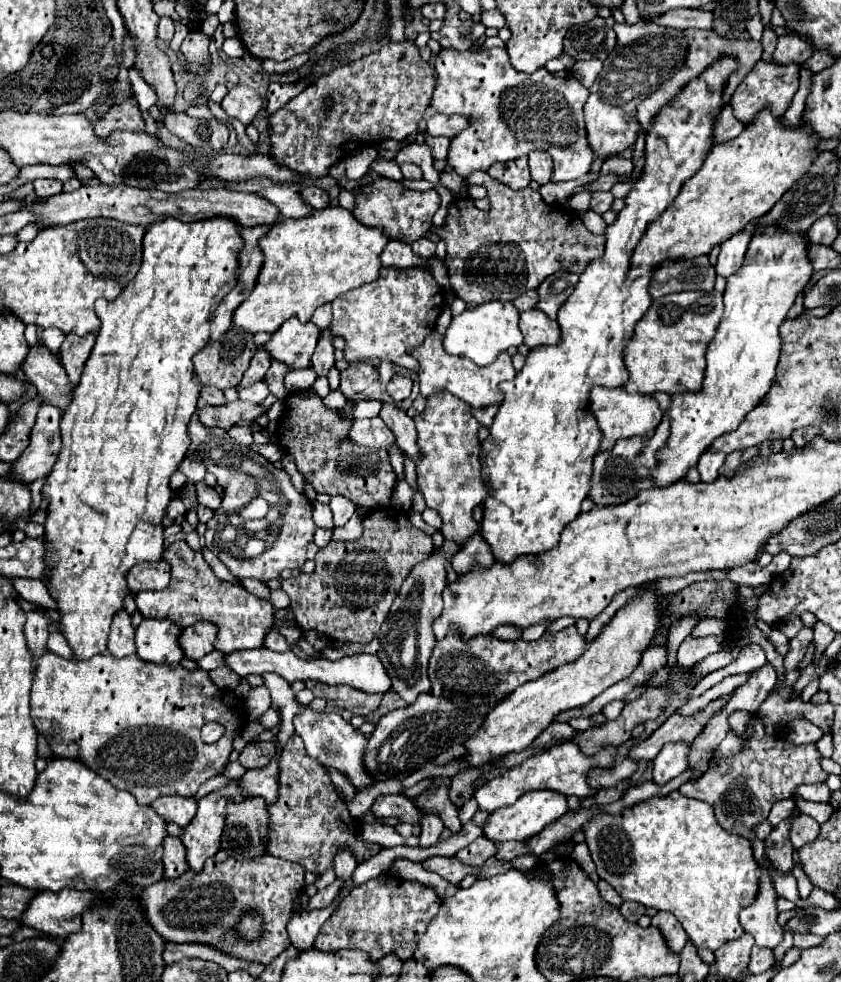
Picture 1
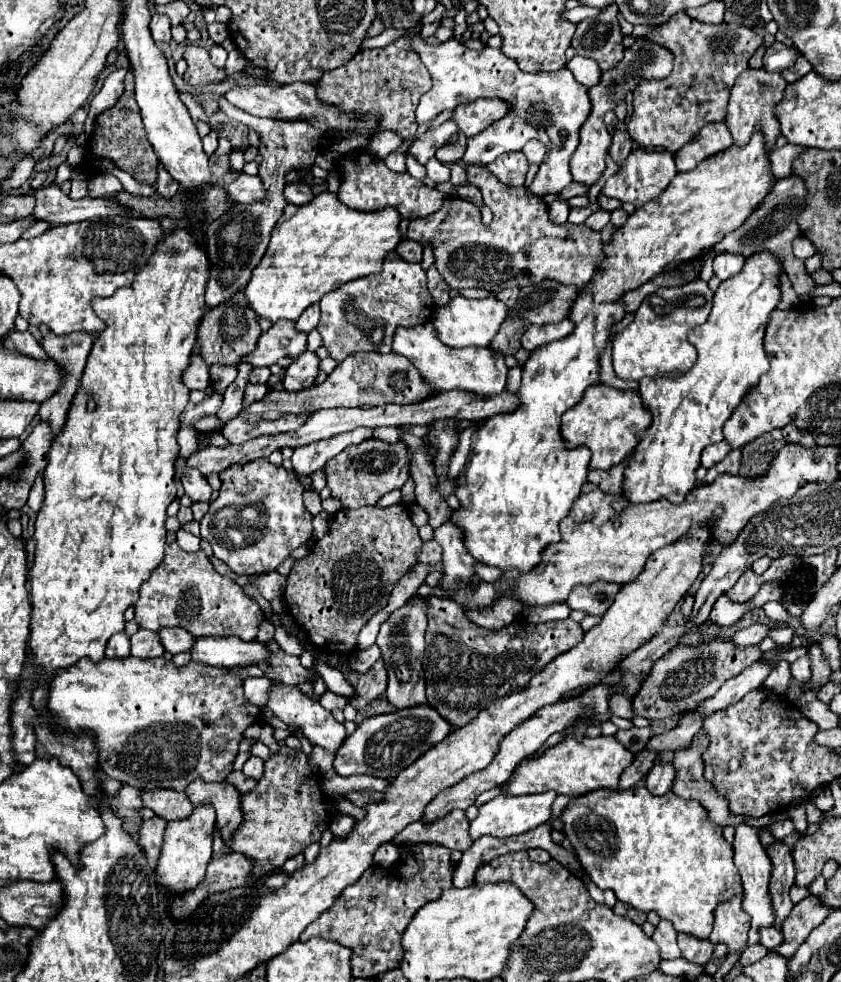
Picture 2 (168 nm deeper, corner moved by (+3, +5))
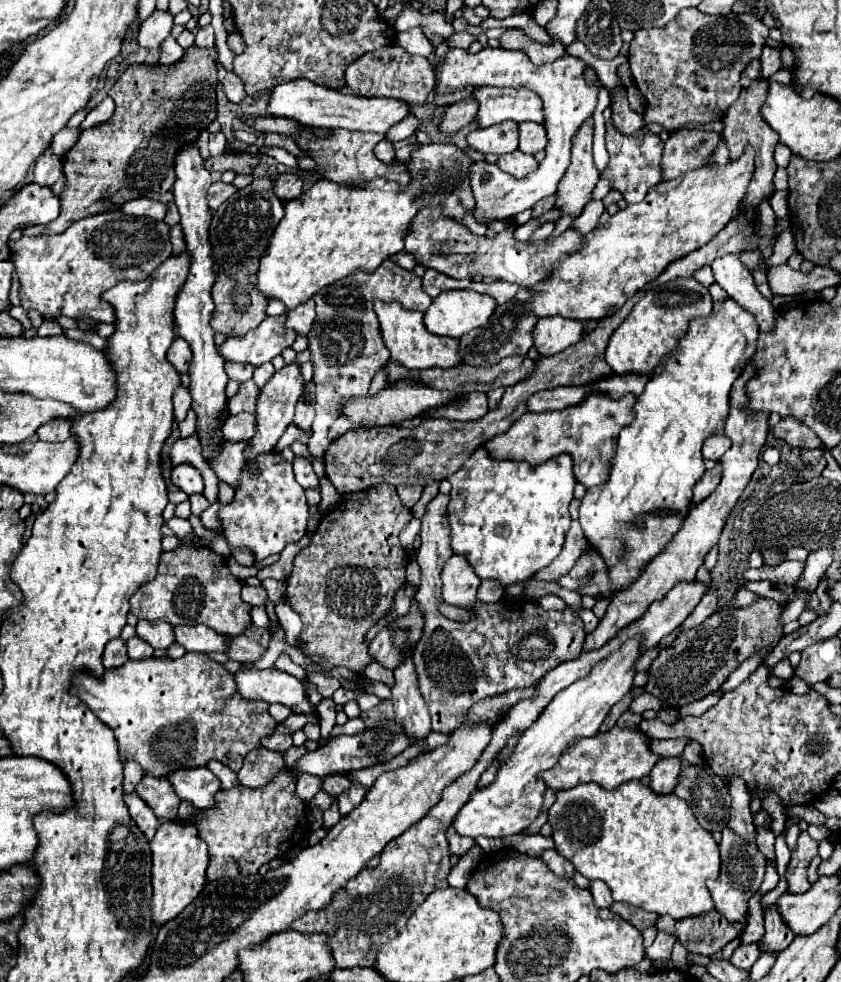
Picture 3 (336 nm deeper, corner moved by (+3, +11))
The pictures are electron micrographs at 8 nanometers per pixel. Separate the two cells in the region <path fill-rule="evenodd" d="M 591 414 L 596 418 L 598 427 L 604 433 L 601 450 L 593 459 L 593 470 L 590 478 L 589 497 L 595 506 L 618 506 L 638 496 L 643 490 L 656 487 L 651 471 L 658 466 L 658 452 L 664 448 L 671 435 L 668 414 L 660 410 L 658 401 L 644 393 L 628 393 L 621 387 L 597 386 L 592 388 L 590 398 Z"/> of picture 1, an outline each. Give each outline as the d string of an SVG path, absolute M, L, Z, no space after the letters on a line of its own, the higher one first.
M597 386L596 388L592 388L590 408L591 414L596 418L598 427L604 433L601 442L602 451L613 449L616 441L619 441L619 439L636 436L652 436L665 414L665 412L660 410L658 401L652 395L628 393L628 390L624 389L623 386Z
M665 413L652 436L619 439L613 449L600 450L593 459L593 470L590 478L591 489L589 489L587 497L594 501L595 506L618 506L634 499L643 490L655 488L651 471L658 466L657 454L660 449L664 448L670 435L670 421L668 414Z

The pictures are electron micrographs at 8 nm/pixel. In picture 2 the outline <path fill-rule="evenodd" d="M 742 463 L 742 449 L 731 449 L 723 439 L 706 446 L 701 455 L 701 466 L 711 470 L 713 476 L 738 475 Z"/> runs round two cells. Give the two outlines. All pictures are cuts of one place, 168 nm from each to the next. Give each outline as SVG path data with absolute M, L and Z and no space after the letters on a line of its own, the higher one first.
M723 439L722 442L717 442L706 446L701 455L701 466L709 469L715 464L721 463L721 460L728 456L728 452L732 450L731 445Z
M732 449L721 463L711 467L713 476L738 475L742 463L742 449Z

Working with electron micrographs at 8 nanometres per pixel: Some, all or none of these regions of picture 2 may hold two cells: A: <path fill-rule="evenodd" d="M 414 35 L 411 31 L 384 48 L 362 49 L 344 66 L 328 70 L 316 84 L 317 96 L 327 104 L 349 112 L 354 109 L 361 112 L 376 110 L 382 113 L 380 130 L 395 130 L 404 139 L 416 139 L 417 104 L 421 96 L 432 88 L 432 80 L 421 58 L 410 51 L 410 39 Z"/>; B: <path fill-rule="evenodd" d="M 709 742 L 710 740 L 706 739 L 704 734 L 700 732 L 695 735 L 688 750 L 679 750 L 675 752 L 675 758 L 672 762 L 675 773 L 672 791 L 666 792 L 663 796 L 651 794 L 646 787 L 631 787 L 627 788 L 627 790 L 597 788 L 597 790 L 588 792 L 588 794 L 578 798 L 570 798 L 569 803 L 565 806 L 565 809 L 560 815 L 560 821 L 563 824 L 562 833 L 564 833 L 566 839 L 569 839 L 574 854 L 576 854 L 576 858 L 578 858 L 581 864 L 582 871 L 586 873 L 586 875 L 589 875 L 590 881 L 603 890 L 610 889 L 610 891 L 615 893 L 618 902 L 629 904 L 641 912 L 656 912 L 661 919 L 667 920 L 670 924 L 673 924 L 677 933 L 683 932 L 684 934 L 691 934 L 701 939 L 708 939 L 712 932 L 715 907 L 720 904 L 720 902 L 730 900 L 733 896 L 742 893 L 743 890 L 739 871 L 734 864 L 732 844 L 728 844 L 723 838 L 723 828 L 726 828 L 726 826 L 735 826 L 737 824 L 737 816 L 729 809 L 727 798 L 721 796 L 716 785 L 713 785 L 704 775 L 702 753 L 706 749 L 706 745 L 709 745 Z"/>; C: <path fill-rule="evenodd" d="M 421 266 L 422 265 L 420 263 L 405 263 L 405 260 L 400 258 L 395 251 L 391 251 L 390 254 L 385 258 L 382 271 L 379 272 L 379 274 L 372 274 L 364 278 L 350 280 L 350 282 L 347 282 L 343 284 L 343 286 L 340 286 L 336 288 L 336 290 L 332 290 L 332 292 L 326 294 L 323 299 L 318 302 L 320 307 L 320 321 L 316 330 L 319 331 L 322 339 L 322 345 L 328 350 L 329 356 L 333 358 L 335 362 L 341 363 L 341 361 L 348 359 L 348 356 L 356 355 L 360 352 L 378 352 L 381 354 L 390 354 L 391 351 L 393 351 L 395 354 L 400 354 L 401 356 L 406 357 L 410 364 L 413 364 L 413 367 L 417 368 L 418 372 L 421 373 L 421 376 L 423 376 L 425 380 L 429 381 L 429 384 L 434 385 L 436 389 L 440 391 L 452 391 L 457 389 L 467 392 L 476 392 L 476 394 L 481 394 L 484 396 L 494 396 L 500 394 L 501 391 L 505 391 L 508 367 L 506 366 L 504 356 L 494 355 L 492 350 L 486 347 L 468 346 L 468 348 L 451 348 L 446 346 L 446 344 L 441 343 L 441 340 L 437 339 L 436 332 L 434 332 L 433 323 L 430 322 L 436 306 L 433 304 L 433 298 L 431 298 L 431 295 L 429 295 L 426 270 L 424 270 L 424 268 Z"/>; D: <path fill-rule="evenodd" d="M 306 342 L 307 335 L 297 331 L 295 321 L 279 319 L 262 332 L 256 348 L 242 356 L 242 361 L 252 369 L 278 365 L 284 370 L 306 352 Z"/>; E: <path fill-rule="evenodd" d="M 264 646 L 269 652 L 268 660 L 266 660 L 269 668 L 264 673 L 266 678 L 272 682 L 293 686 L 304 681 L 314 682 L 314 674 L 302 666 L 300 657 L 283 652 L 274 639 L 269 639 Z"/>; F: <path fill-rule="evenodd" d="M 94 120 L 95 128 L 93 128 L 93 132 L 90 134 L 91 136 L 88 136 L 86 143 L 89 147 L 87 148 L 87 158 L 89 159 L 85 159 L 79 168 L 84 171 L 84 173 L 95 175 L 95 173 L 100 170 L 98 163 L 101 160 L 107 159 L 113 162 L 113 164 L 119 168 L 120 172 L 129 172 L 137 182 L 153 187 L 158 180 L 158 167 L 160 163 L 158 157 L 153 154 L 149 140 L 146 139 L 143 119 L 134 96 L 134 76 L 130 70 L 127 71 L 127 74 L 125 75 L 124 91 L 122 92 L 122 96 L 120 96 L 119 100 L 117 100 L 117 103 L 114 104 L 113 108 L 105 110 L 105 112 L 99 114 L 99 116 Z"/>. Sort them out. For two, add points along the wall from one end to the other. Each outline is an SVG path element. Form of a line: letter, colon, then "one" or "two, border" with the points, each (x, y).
A: one
B: two, border (671, 791), (682, 798), (693, 799), (704, 809), (705, 816), (722, 829)
C: two, border (429, 321), (410, 326), (400, 325), (392, 335), (392, 350)
D: one
E: one
F: one

